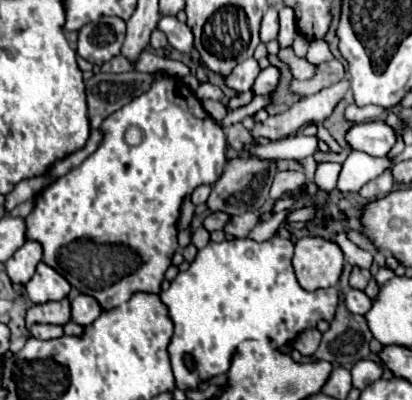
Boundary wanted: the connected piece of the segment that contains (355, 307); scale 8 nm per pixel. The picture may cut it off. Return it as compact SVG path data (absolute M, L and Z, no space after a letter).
M350 288L346 292L346 308L352 312L352 314L366 314L370 310L370 304L372 300L362 292L362 290L356 290L356 288Z

